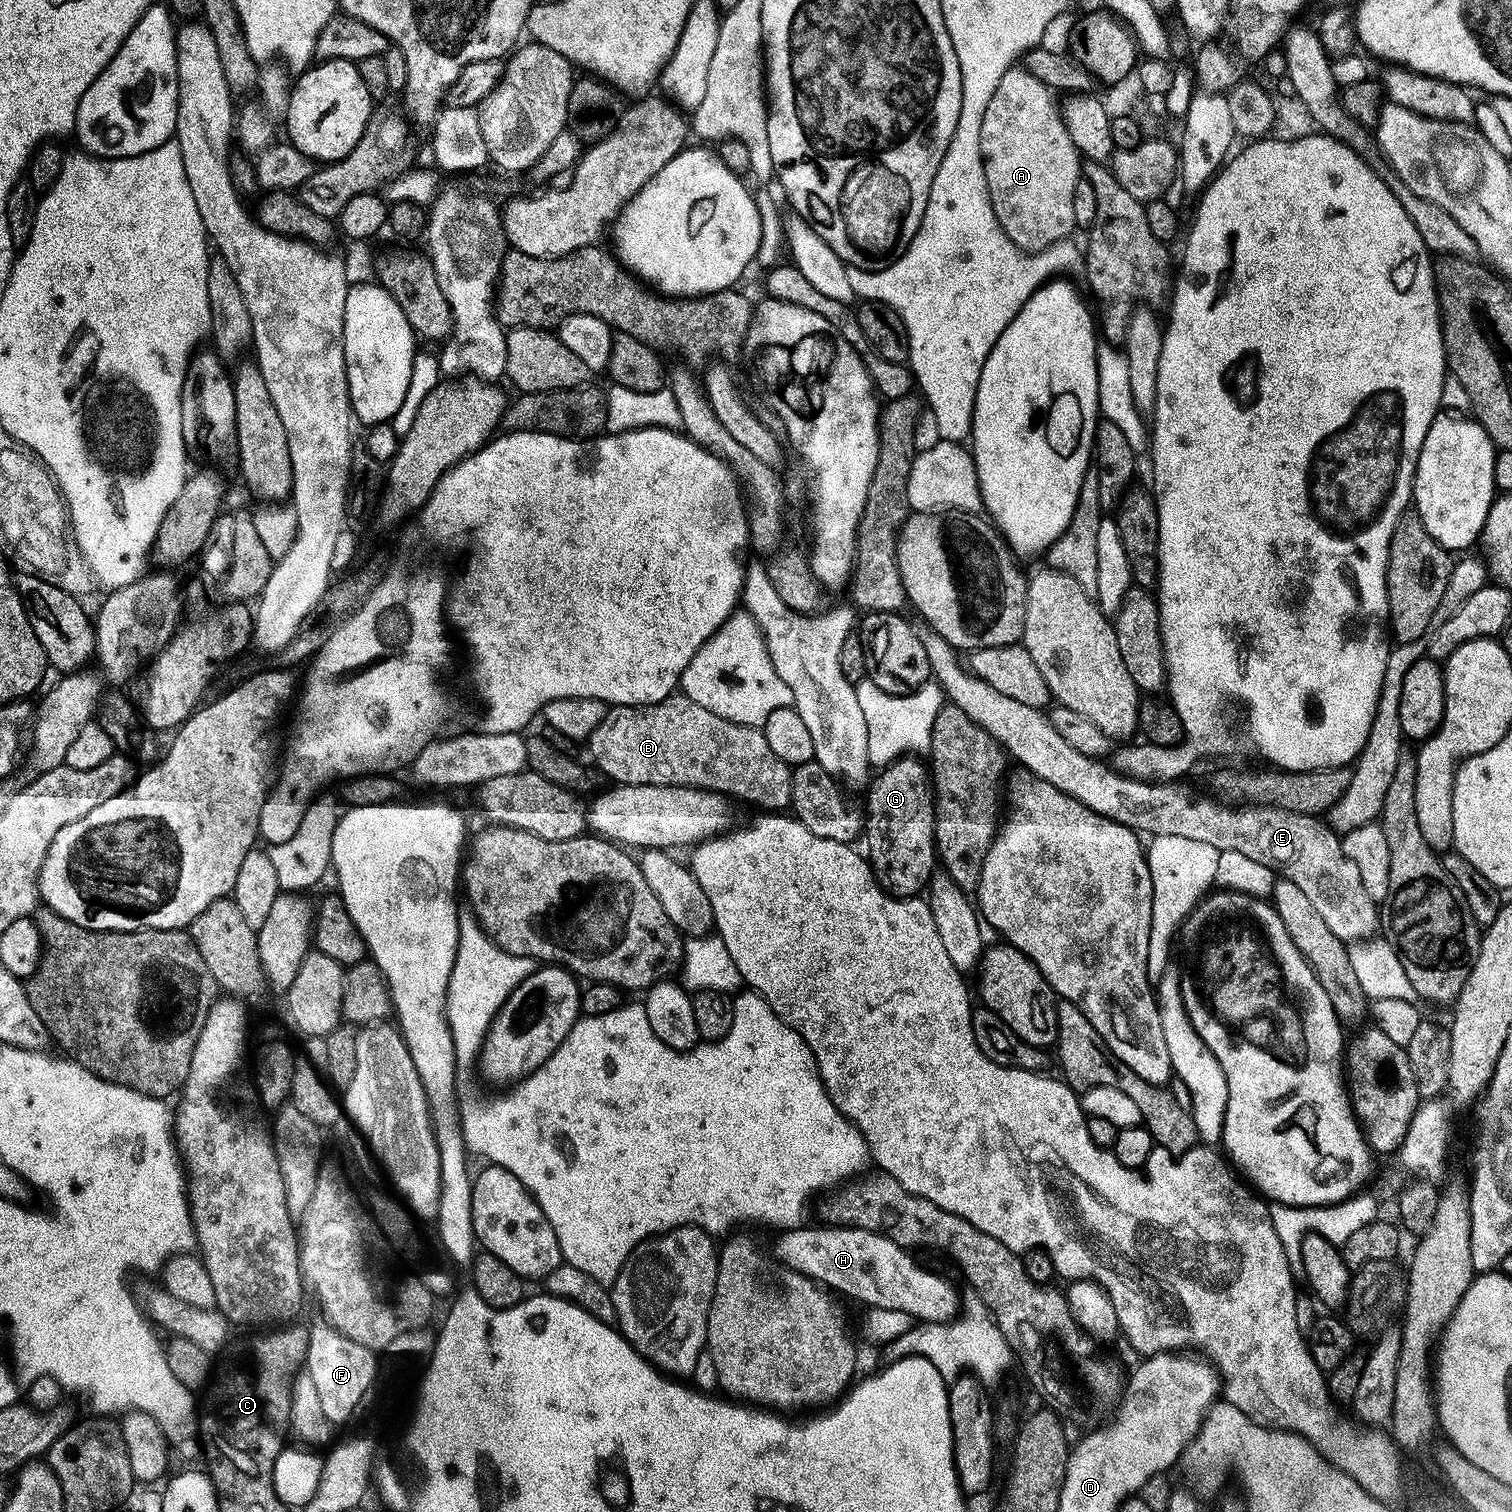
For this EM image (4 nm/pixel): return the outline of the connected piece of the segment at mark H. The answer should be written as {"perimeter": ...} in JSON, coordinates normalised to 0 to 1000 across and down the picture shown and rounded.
{"perimeter":[[[545,810],[540,812],[529,812],[517,814],[511,826],[511,831],[521,839],[573,864],[597,866],[610,874],[627,874],[634,870],[636,858],[633,851],[610,839],[591,819],[572,812]]]}

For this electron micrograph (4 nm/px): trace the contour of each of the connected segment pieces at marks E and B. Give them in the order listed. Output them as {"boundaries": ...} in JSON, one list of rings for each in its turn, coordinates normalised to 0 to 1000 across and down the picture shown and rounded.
{"boundaries":[[[[616,417],[608,418],[610,427],[612,427],[612,435],[615,435],[616,447],[618,452],[624,456],[624,460],[632,468],[636,470],[644,478],[647,478],[655,486],[661,491],[662,495],[667,501],[673,503],[675,509],[683,511],[687,515],[694,517],[696,520],[700,520],[705,525],[708,525],[712,529],[721,536],[724,536],[729,540],[733,540],[737,544],[742,546],[749,548],[753,552],[760,550],[760,554],[767,552],[781,552],[782,554],[787,554],[788,556],[798,557],[805,561],[806,563],[817,562],[829,567],[831,570],[836,571],[837,573],[843,575],[849,581],[856,583],[864,594],[872,602],[872,605],[882,615],[886,622],[890,623],[896,622],[897,620],[907,620],[911,616],[911,598],[903,591],[901,586],[901,581],[898,581],[898,573],[890,567],[890,565],[886,559],[887,554],[873,540],[864,540],[847,534],[841,534],[839,532],[823,531],[823,534],[817,534],[815,530],[808,530],[801,526],[793,526],[788,521],[785,521],[781,517],[762,517],[751,516],[743,513],[737,508],[733,507],[729,502],[723,501],[718,499],[713,499],[702,485],[696,480],[695,476],[688,469],[682,468],[671,464],[657,456],[657,454],[644,446],[634,435],[633,429],[630,429],[626,424]]],[[[445,459],[435,466],[424,466],[423,468],[408,466],[396,478],[388,494],[391,505],[407,519],[446,519],[455,521],[467,521],[483,526],[491,526],[501,532],[503,536],[519,536],[524,530],[524,508],[509,496],[505,483],[491,480],[462,467],[456,460]]]]}

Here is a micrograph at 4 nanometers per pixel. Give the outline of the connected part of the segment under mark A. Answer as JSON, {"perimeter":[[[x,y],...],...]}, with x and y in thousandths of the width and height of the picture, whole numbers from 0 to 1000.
{"perimeter":[[[670,44],[663,49],[660,60],[649,75],[649,104],[651,105],[653,130],[663,152],[677,167],[688,167],[697,160],[706,159],[712,151],[710,147],[710,123],[716,118],[716,104],[710,97],[701,77],[696,59],[693,58],[677,44]]]}

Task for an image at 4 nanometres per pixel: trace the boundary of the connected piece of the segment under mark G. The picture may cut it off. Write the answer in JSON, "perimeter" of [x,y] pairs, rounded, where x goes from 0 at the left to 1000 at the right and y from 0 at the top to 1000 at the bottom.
{"perimeter":[[[599,499],[594,503],[590,503],[589,505],[585,505],[581,509],[582,511],[576,514],[575,518],[573,519],[574,522],[574,537],[573,534],[573,542],[571,547],[570,548],[571,552],[574,553],[574,563],[573,563],[573,568],[577,575],[577,579],[579,580],[579,583],[581,583],[582,587],[585,588],[589,593],[593,594],[606,594],[609,592],[614,587],[615,583],[618,579],[616,573],[620,573],[620,571],[620,564],[619,562],[619,528],[618,526],[618,522],[616,521],[616,515],[615,513],[615,508],[613,505],[611,505],[610,502],[606,501],[603,499]]]}

